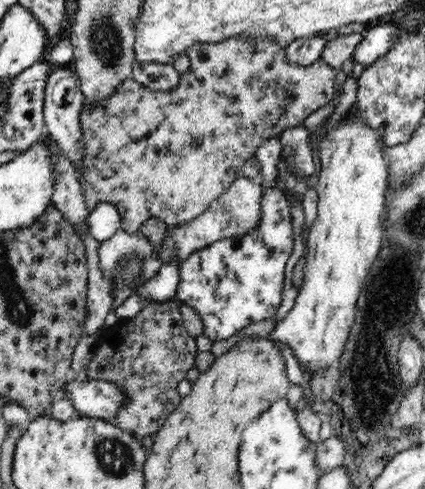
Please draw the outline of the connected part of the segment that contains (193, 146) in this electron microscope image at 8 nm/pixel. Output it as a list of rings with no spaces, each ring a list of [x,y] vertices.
[[[234,35],[216,42],[196,41],[185,50],[186,58],[190,65],[186,72],[180,73],[180,82],[172,90],[156,91],[139,84],[132,78],[124,80],[114,94],[108,95],[104,100],[104,106],[83,104],[80,110],[80,130],[84,137],[84,152],[79,164],[79,181],[83,189],[84,207],[88,213],[92,212],[98,204],[106,202],[113,204],[120,214],[121,227],[128,232],[136,232],[140,225],[150,216],[158,217],[169,226],[176,226],[194,220],[200,216],[237,178],[242,176],[245,162],[255,157],[255,153],[265,140],[281,139],[286,128],[299,127],[312,113],[326,107],[333,100],[336,83],[336,70],[324,62],[323,58],[315,60],[306,66],[294,64],[288,59],[286,47],[274,37],[254,37],[254,35]]]

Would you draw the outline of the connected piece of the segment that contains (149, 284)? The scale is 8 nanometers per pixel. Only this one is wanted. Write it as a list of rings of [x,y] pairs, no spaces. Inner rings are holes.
[[[177,263],[164,264],[153,277],[147,280],[146,284],[140,285],[135,293],[124,301],[117,310],[117,320],[137,315],[144,306],[148,306],[152,302],[175,300],[178,286],[179,269]]]

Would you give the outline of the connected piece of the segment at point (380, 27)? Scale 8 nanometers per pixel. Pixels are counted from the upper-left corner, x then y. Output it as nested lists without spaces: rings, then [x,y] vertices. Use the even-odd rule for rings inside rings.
[[[383,21],[371,24],[363,32],[363,39],[355,48],[353,57],[356,62],[363,62],[365,66],[382,56],[386,49],[393,43],[395,26]]]

